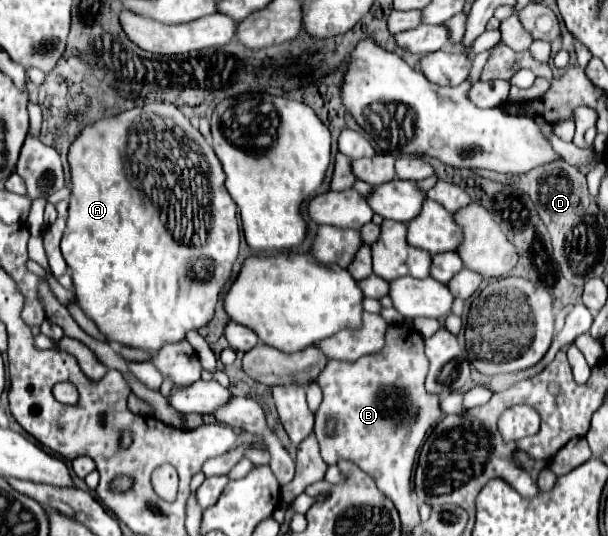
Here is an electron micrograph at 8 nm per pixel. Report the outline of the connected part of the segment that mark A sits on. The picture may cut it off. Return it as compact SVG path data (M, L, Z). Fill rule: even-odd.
M152 103L144 107L134 107L130 111L122 111L114 117L106 117L96 121L94 125L88 125L72 143L68 161L70 161L70 173L72 173L72 197L70 197L70 209L68 209L68 223L66 223L66 231L60 247L74 281L76 303L80 305L84 315L96 323L98 331L106 337L106 341L110 343L116 341L120 345L144 349L150 353L160 351L166 343L178 343L186 339L186 333L192 329L206 327L214 317L214 309L224 285L230 281L232 265L238 259L238 247L240 247L236 203L232 201L232 197L224 187L222 163L216 159L216 153L206 143L206 139L198 131L194 131L190 121L180 113L178 107L174 107L172 103ZM168 219L170 223L182 223L184 237L180 241L174 239L174 235L170 235L170 229L166 225Z

